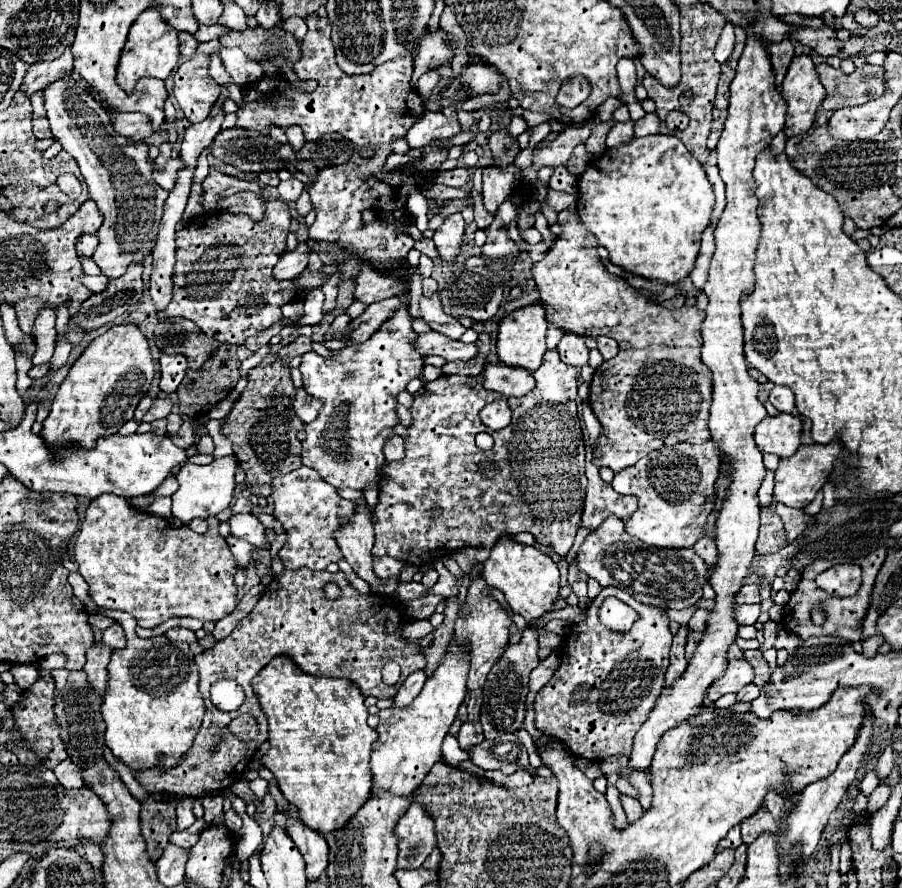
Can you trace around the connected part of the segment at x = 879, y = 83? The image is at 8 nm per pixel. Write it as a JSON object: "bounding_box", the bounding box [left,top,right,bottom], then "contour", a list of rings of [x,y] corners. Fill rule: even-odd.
{"bounding_box":[817,64,883,112],"contour":[[[819,64],[817,74],[821,84],[827,90],[827,98],[819,108],[829,112],[829,108],[845,108],[859,106],[869,100],[875,100],[883,94],[883,68],[865,64],[857,68],[853,74],[843,74],[839,68],[831,68],[829,64]]]}

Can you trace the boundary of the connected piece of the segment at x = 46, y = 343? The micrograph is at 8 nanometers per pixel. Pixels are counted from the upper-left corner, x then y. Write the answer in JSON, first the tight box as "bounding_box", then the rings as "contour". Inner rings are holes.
{"bounding_box":[31,308,55,364],"contour":[[[43,308],[35,320],[35,342],[37,342],[37,350],[31,358],[31,362],[37,364],[47,364],[53,356],[55,350],[55,312],[51,308]]]}

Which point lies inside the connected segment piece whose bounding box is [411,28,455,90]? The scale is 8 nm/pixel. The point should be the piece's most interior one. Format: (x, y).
(434, 50)

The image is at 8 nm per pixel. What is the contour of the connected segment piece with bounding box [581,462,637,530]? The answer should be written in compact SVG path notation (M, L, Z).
M587 462L587 480L589 484L581 526L595 530L611 514L619 516L621 520L627 520L635 512L637 508L635 496L617 494L609 484L601 480L599 468L593 462Z

